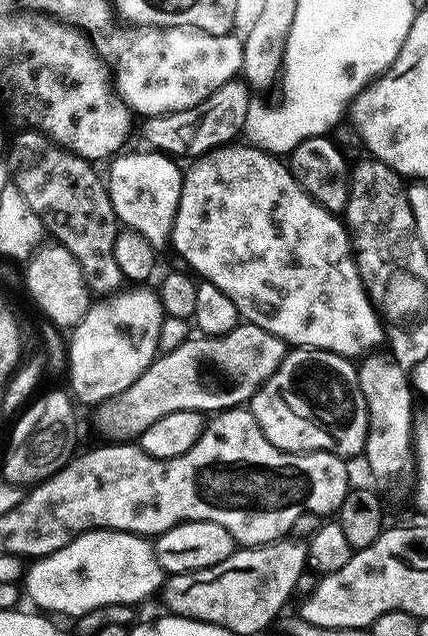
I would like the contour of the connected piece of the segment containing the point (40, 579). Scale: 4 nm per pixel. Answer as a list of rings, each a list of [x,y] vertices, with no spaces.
[[[92,529],[88,533],[81,533],[62,549],[37,558],[31,565],[34,566],[31,569],[29,566],[24,573],[25,596],[31,597],[39,605],[35,606],[47,614],[63,613],[64,616],[74,619],[81,619],[85,613],[102,609],[106,605],[133,607],[137,601],[146,601],[154,592],[157,594],[164,585],[164,571],[154,558],[153,544],[145,536],[122,533],[118,529]]]

